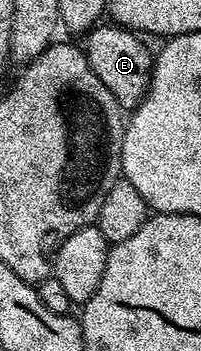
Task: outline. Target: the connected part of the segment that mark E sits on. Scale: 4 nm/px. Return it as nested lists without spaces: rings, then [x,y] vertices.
[[[102,22],[85,33],[84,40],[84,51],[92,70],[96,70],[96,78],[100,78],[100,82],[112,90],[112,98],[116,98],[123,110],[137,108],[146,96],[152,71],[152,52],[146,49],[142,41],[145,39],[131,29]]]

